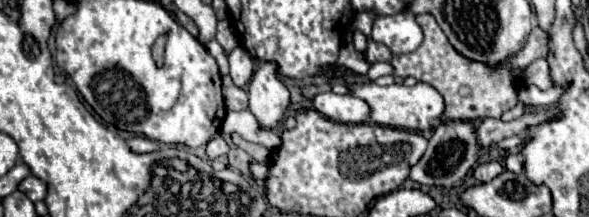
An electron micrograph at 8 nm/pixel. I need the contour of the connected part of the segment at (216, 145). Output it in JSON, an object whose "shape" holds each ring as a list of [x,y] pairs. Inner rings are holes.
{"shape":[[[214,138],[214,140],[210,140],[208,146],[206,146],[206,156],[208,156],[210,160],[216,160],[216,158],[224,156],[226,152],[228,152],[228,144],[226,144],[222,138]]]}

